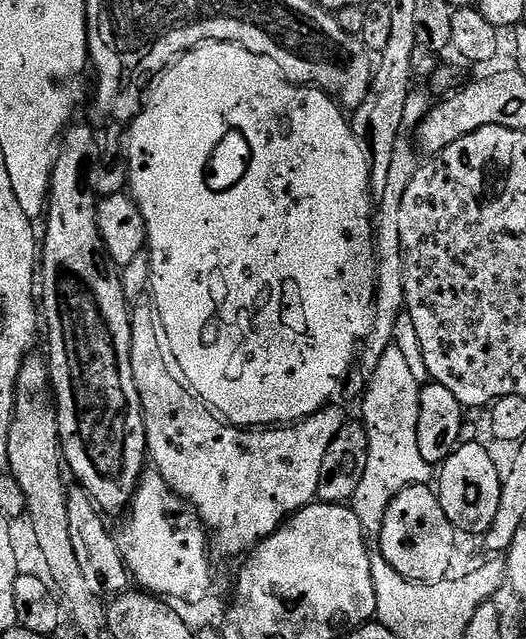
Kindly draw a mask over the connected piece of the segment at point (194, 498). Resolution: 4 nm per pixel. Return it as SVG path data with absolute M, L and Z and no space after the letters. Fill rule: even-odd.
M144 297L131 307L131 364L133 365L133 377L137 381L137 389L141 393L141 405L143 406L143 420L145 421L145 433L147 434L147 454L150 462L155 462L154 470L163 480L179 494L179 498L190 503L195 508L199 518L202 519L204 527L213 536L213 543L219 546L219 551L223 555L243 555L259 546L264 539L270 537L274 531L280 530L283 524L296 515L302 507L308 507L316 502L319 493L319 482L321 481L322 469L325 465L325 453L329 453L329 445L341 433L345 416L339 405L328 405L322 407L317 413L313 413L307 419L300 419L297 423L290 425L276 425L270 429L244 429L235 427L232 423L224 421L212 408L208 407L194 390L181 378L177 370L175 356L171 353L171 348L167 346L167 334L165 325L161 325L159 311L155 308L154 302L150 298Z

